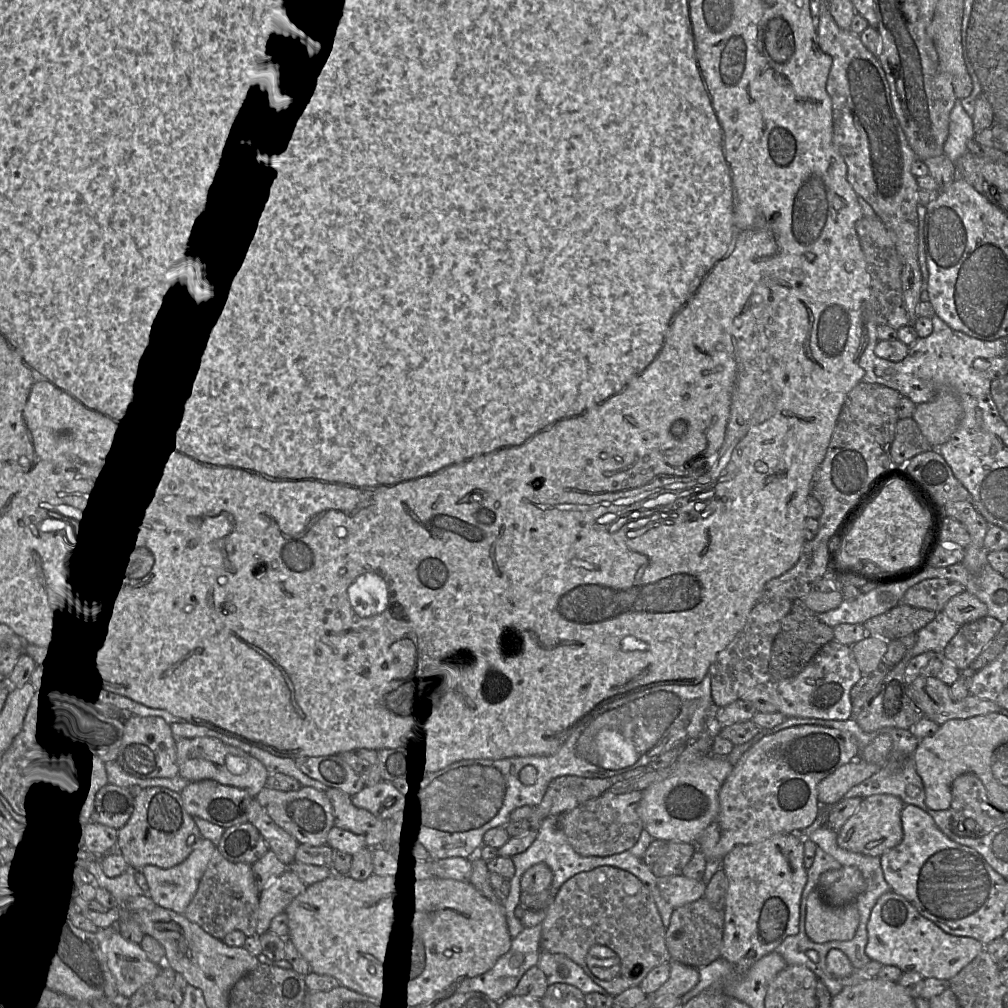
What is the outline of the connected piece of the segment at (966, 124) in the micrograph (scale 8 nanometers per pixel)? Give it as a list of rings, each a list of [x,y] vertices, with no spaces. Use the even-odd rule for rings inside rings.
[[[959,99],[950,113],[949,132],[944,143],[944,153],[955,163],[969,152],[968,142],[975,137],[972,117],[967,114]]]

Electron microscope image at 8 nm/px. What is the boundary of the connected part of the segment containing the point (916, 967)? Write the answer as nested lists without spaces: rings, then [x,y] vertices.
[[[892,890],[882,894],[871,910],[867,934],[865,953],[871,960],[883,966],[896,966],[903,973],[917,973],[924,979],[949,981],[985,949],[985,945],[974,938],[945,933]]]

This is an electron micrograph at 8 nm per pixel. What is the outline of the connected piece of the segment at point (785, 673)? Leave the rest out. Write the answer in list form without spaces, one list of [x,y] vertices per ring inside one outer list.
[[[802,599],[791,601],[791,610],[782,619],[779,632],[772,643],[769,672],[771,680],[775,682],[796,676],[826,643],[834,639],[834,628],[819,620]]]

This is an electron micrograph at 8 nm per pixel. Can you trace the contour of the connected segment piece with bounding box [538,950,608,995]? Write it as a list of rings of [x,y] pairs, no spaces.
[[[541,950],[538,966],[544,972],[548,985],[566,983],[577,987],[583,994],[597,992],[608,995],[578,964],[563,954]]]

